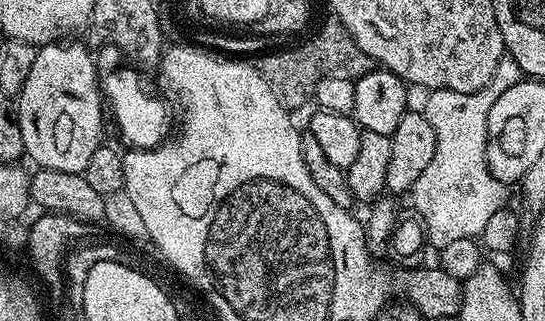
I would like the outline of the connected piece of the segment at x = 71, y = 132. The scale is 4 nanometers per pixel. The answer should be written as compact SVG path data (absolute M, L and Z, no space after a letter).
M63 39L53 45L43 45L36 55L36 63L32 63L32 71L28 71L28 79L24 79L24 87L16 95L20 132L24 135L25 156L35 161L35 166L56 171L85 174L88 159L92 159L92 151L103 144L102 113L104 117L103 95L94 90L96 84L96 57L89 53L78 39Z

